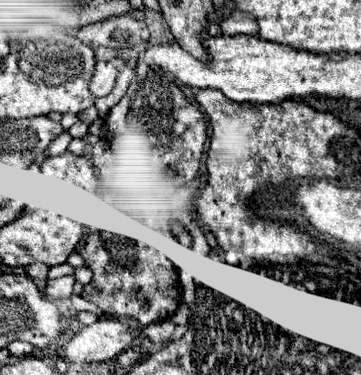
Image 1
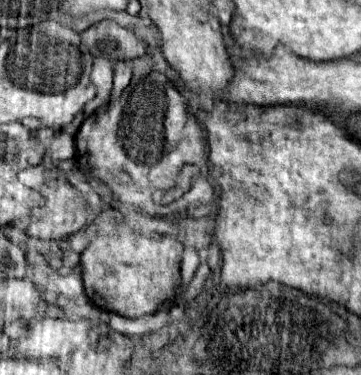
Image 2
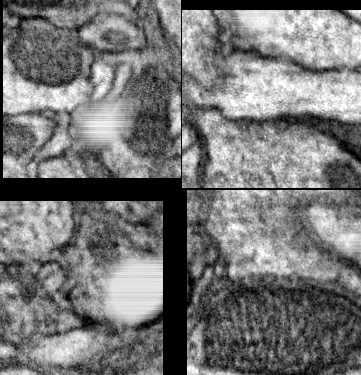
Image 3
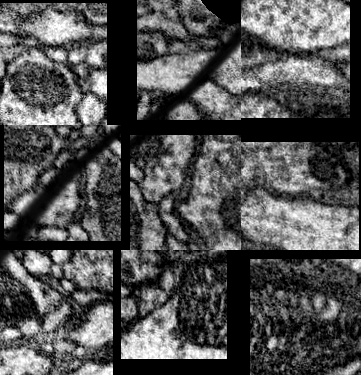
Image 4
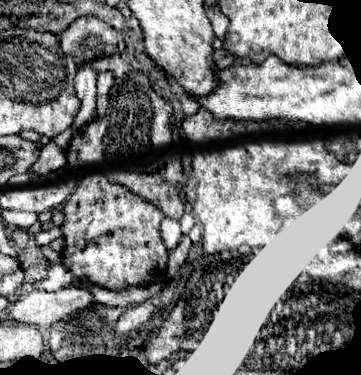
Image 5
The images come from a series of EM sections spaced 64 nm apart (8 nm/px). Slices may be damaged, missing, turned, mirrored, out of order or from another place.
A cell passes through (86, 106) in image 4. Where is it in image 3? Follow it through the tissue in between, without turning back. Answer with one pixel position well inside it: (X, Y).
(102, 74)

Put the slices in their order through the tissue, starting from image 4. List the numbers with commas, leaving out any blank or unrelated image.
4, 1, 3, 5, 2

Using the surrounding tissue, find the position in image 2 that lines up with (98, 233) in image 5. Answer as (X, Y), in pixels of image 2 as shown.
(116, 263)

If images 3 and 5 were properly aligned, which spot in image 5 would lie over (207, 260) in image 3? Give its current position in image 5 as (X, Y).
(183, 228)

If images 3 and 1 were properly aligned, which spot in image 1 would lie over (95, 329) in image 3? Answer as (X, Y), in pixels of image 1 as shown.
(108, 326)

